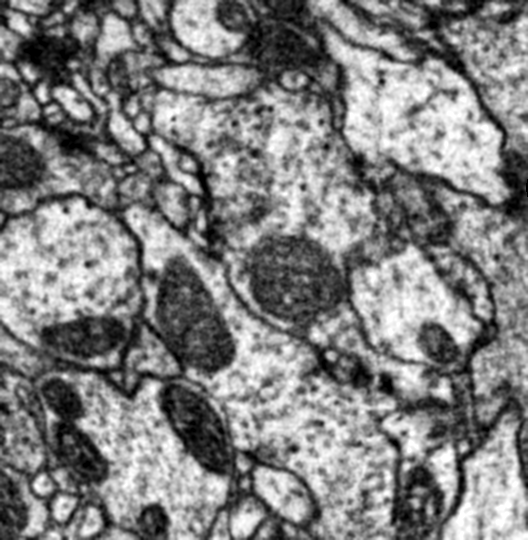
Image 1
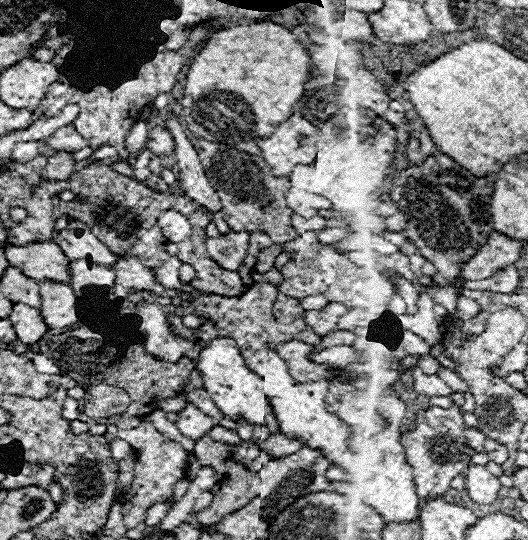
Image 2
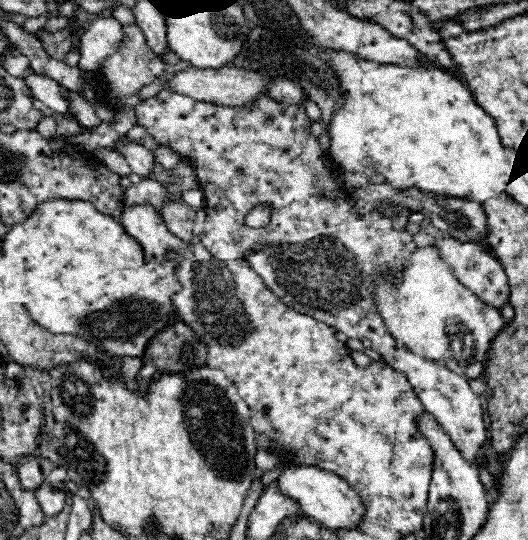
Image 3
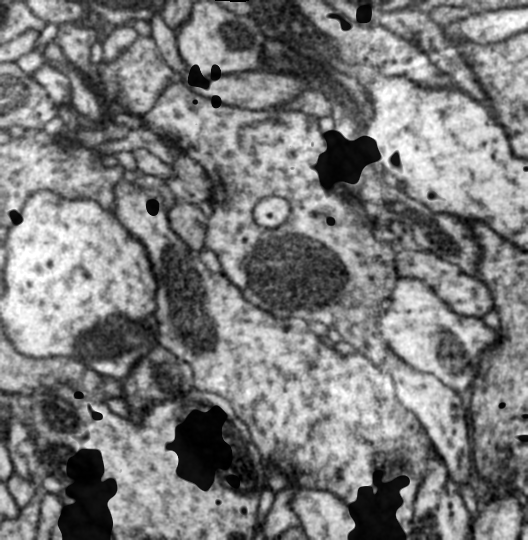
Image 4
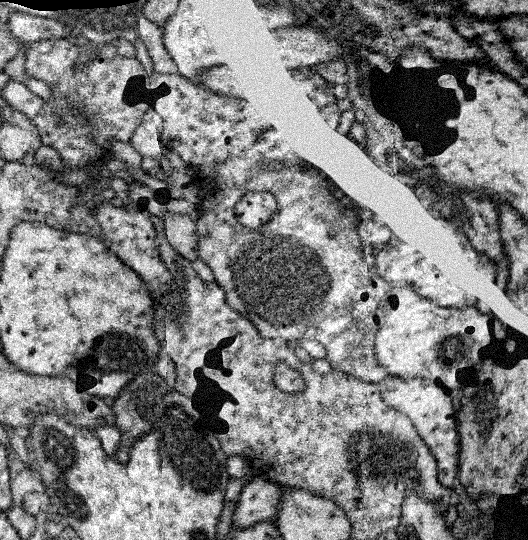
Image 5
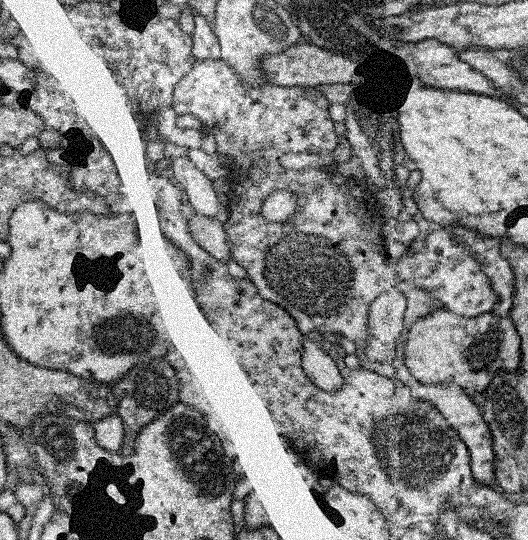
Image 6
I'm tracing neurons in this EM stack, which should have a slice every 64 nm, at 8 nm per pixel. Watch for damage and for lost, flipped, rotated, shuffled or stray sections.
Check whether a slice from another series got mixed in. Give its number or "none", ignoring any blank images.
2

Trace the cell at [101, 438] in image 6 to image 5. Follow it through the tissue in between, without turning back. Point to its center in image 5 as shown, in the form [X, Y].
[110, 438]

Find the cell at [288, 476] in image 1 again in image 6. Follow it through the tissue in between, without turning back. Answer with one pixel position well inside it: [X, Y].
[354, 520]

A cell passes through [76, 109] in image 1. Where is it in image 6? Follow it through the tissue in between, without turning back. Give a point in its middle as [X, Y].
[11, 71]

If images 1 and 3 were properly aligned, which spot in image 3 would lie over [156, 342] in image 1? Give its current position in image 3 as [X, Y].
[179, 324]

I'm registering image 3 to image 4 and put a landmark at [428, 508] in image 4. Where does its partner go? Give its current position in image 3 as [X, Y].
[447, 503]

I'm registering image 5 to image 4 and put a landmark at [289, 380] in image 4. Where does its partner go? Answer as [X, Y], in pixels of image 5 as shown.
[267, 392]

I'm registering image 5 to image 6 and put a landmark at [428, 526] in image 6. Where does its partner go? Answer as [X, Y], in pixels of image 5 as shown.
[398, 535]

